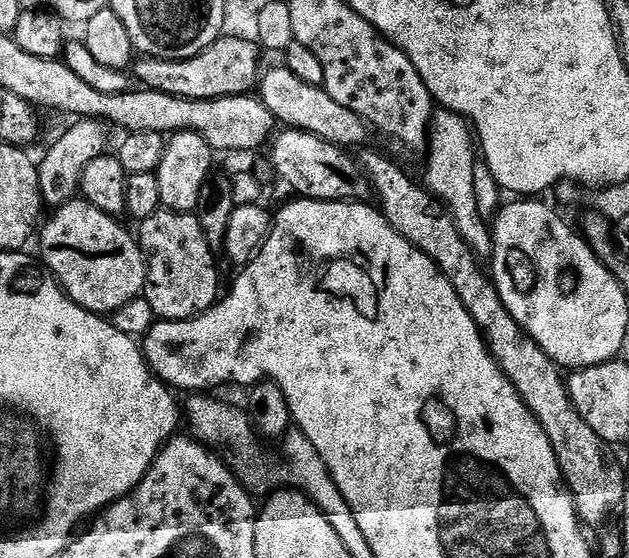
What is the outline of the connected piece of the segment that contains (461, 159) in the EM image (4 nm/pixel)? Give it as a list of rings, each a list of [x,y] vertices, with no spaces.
[[[435,109],[434,117],[430,119],[426,156],[426,179],[424,179],[426,189],[450,211],[456,228],[460,236],[469,244],[470,251],[477,254],[479,259],[489,259],[492,254],[492,230],[487,219],[480,216],[480,211],[476,206],[473,179],[476,138],[472,133],[471,123],[450,110]]]

